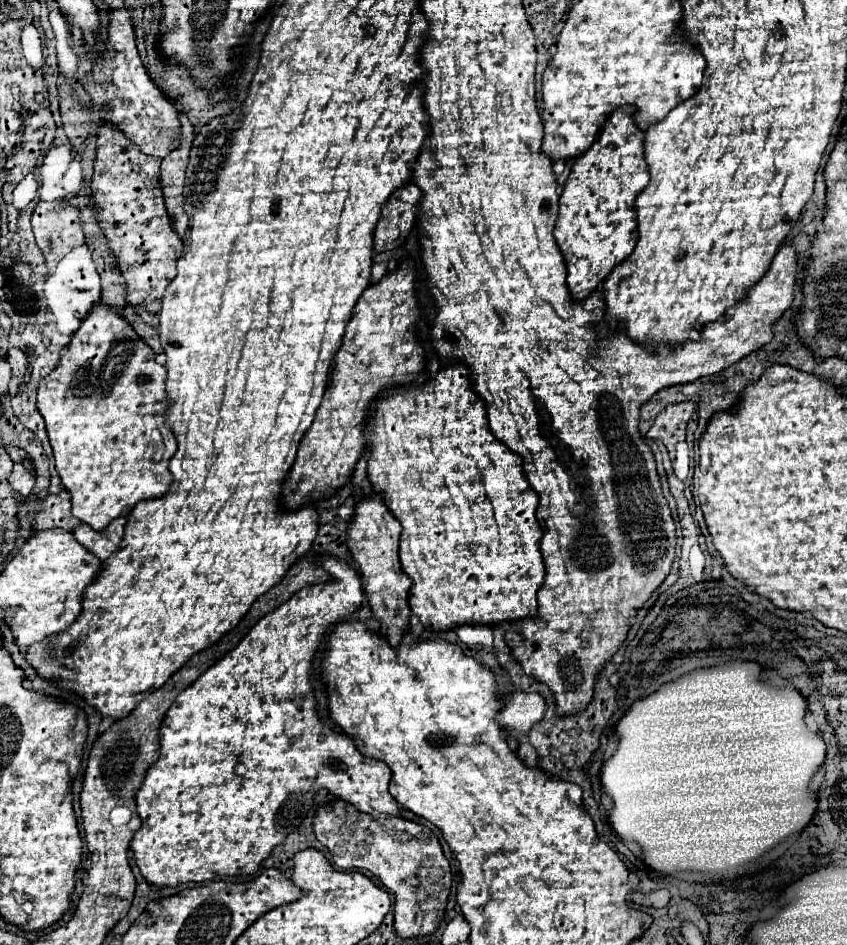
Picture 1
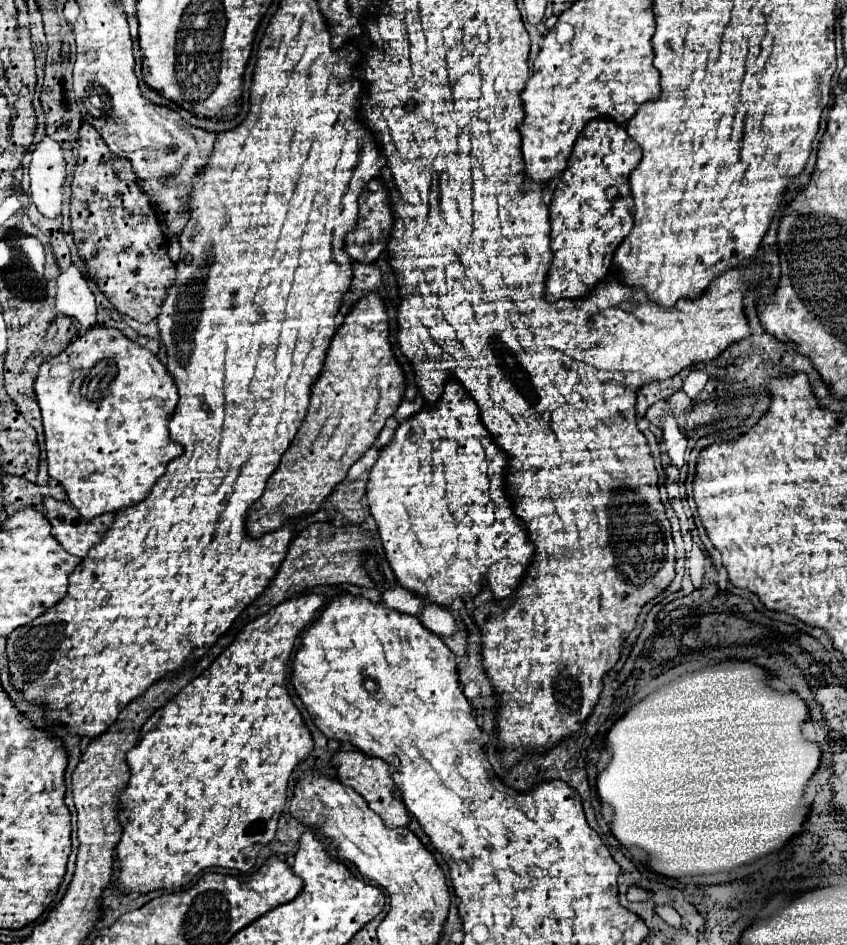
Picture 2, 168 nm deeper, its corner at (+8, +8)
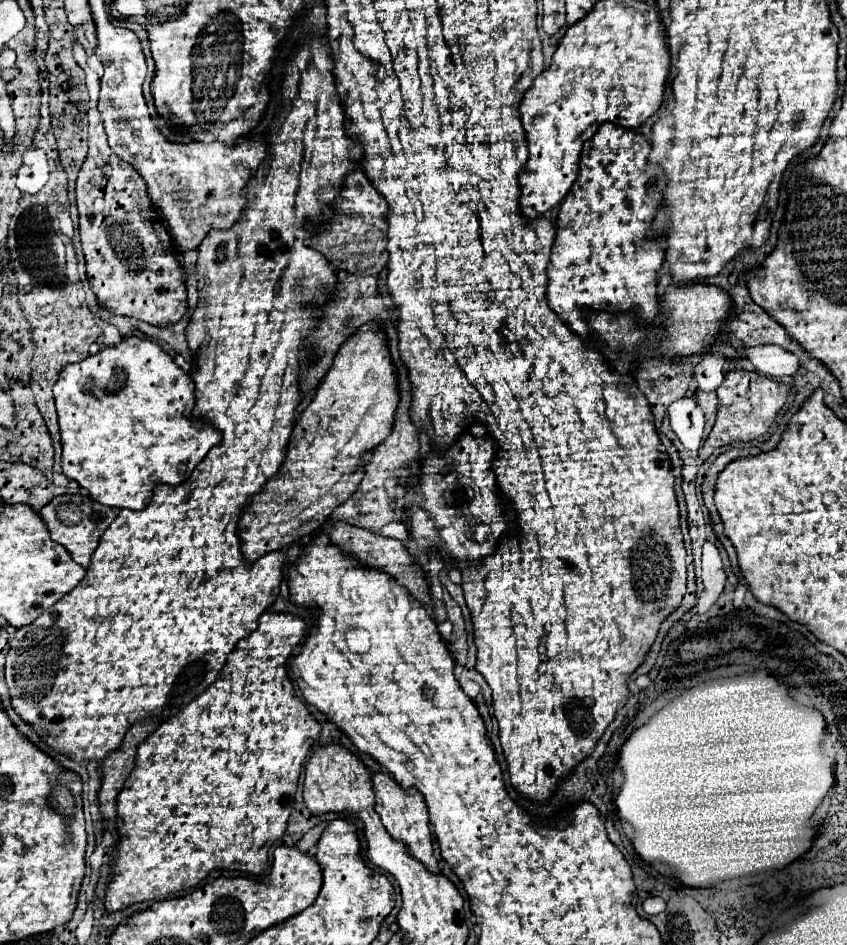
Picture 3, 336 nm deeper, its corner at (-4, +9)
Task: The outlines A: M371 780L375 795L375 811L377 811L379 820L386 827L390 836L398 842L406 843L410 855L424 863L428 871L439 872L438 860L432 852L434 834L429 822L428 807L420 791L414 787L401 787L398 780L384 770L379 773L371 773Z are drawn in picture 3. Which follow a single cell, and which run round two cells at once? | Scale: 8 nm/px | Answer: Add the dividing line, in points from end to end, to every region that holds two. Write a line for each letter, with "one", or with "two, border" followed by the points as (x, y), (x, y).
A: one

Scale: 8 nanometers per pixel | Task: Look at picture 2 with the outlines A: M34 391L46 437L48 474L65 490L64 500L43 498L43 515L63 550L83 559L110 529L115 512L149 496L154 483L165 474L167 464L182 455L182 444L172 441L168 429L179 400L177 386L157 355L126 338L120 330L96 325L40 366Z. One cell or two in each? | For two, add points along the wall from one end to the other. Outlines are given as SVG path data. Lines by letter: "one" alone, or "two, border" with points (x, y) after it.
A: two, border (64, 499), (68, 500), (85, 519), (105, 511), (114, 513)

